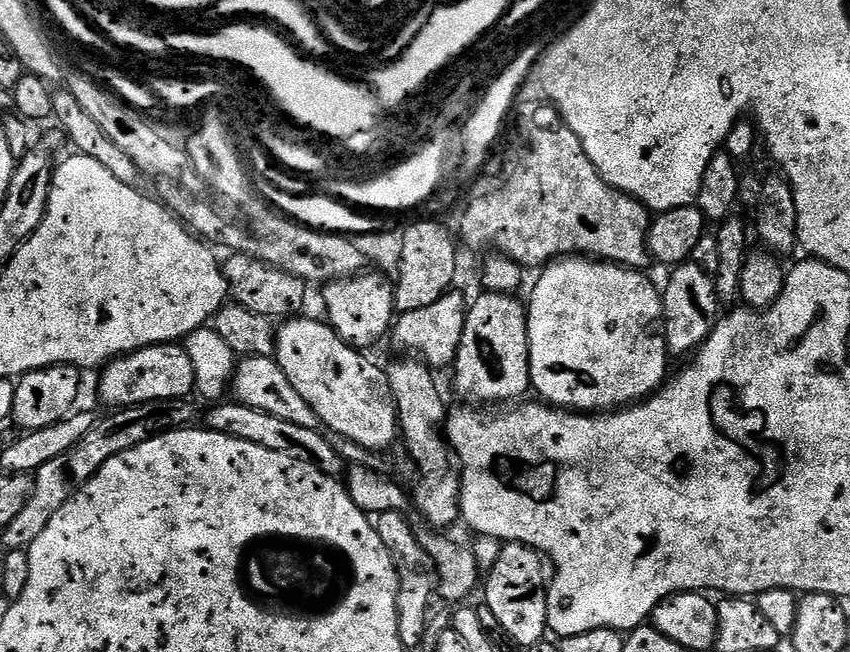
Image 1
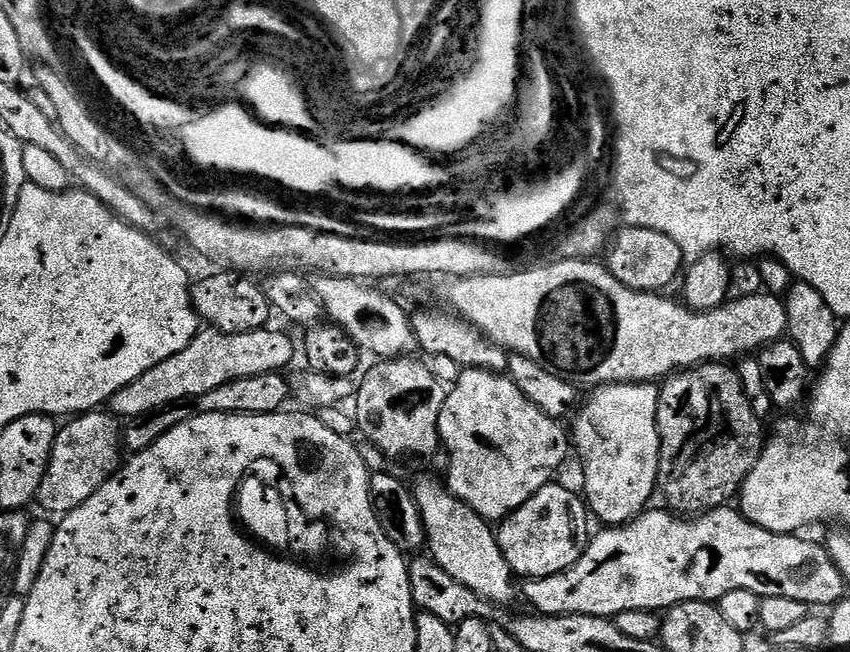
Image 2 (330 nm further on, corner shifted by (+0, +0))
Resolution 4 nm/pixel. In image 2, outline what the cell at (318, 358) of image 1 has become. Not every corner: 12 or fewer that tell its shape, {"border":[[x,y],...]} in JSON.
{"border":[[418,481],[426,548],[493,605],[518,588],[493,525],[441,481]]}

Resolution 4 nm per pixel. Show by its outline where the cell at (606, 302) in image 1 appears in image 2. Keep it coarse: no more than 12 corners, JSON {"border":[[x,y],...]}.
{"border":[[605,384],[570,424],[601,525],[649,507],[659,387]]}

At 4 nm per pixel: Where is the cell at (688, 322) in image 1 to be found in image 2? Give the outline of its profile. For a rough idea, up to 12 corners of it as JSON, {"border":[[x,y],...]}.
{"border":[[737,369],[659,385],[662,484],[691,518],[735,501],[762,421]]}

